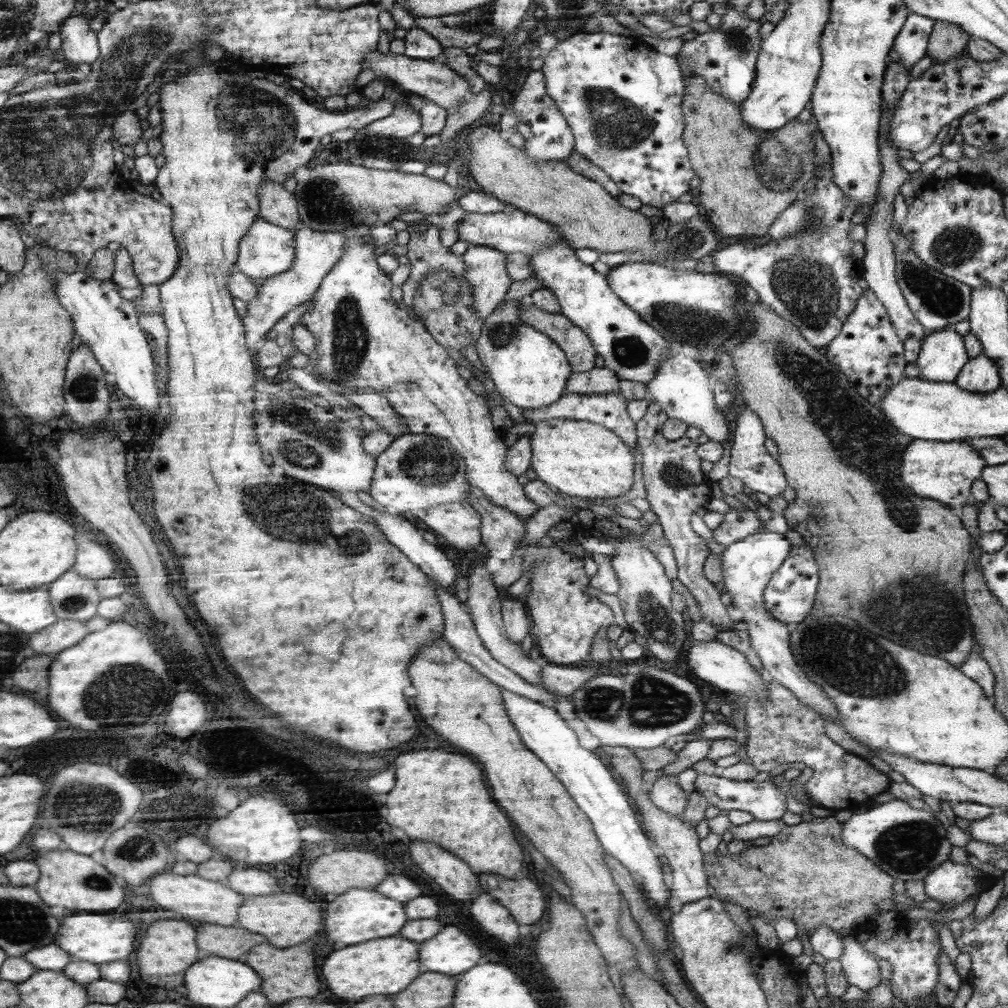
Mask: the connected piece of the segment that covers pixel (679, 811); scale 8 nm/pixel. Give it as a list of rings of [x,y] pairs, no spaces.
[[[658,777],[649,796],[658,808],[676,817],[681,817],[688,803],[688,794],[678,785],[677,777]]]

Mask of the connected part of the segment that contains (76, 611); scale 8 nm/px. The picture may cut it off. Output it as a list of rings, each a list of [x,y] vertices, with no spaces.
[[[74,566],[54,583],[49,584],[53,609],[57,617],[87,621],[97,615],[103,599],[98,593],[97,579],[82,576]]]

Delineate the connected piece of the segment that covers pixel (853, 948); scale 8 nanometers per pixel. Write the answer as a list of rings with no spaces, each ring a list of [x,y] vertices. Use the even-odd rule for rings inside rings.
[[[844,936],[842,940],[844,950],[839,961],[849,984],[863,991],[878,986],[881,983],[881,968],[877,958],[858,943],[855,936]]]

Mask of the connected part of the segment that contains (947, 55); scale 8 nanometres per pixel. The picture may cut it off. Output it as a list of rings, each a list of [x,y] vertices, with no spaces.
[[[935,21],[926,54],[932,58],[933,63],[952,60],[965,52],[969,39],[969,33],[964,32],[958,24]]]

